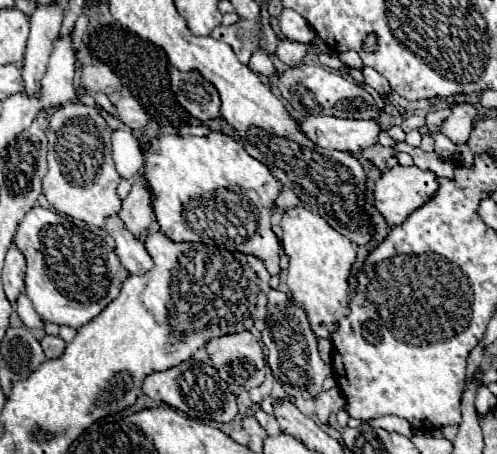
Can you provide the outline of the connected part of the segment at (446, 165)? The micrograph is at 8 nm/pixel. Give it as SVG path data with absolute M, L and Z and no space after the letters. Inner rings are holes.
M397 142L393 149L395 152L408 153L413 158L414 164L420 166L422 170L430 170L438 176L452 178L454 164L450 160L438 156L436 152L424 152L421 148L412 147L405 142Z

